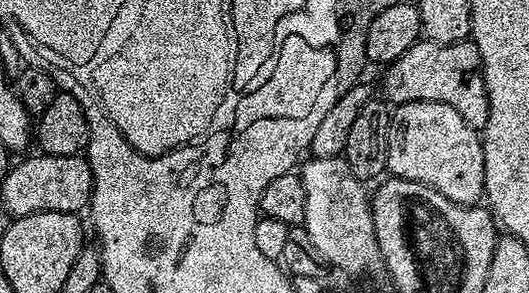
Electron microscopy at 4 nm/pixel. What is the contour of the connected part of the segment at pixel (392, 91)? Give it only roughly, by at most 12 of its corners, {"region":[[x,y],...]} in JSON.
{"region":[[419,41],[384,68],[390,104],[451,105],[474,129],[489,102],[472,41]]}

